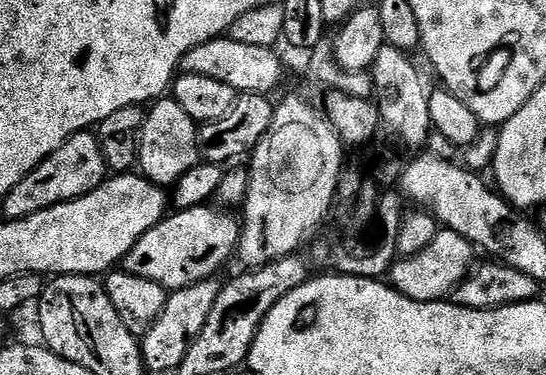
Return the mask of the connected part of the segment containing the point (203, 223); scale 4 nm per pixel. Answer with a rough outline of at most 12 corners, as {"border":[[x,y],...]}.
{"border":[[229,209],[179,210],[148,228],[125,273],[167,292],[214,278],[241,240]]}

